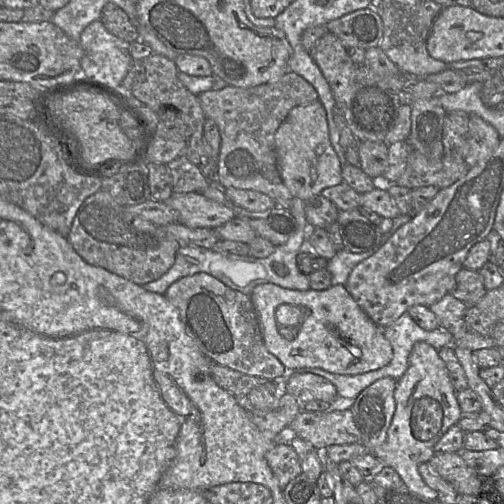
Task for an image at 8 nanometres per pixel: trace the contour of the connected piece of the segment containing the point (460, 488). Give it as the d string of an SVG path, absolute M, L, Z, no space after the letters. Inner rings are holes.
M435 453L428 465L437 475L449 482L459 495L476 496L479 492L483 478L467 465L460 453Z

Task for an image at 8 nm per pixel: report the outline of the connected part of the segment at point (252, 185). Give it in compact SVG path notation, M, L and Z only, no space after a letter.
M286 71L275 82L248 88L227 85L221 90L211 89L202 92L197 97L205 118L213 120L220 133L221 144L216 174L218 185L225 189L237 188L261 192L274 200L275 207L289 210L293 196L279 173L275 152L275 133L292 108L312 103L318 99L315 88L300 75Z

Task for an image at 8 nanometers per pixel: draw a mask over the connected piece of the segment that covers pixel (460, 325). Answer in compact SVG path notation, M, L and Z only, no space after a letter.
M450 293L429 308L436 315L439 328L451 333L454 340L460 339L467 332L464 317L468 305Z

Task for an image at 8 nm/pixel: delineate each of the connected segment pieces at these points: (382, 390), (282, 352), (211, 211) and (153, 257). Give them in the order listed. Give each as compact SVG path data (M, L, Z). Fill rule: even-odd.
M385 377L365 388L349 408L359 429L362 444L369 451L381 446L395 412L394 391L397 380Z
M272 283L257 285L250 299L266 349L288 372L320 368L338 375L358 375L390 363L393 349L382 328L358 306L344 285L323 291L285 289Z
M173 193L166 202L176 213L177 222L190 228L218 228L236 217L231 204L220 204L202 193Z
M102 189L82 203L67 239L88 264L101 267L140 286L165 274L174 264L181 247L181 243L166 231L165 226L130 213Z

